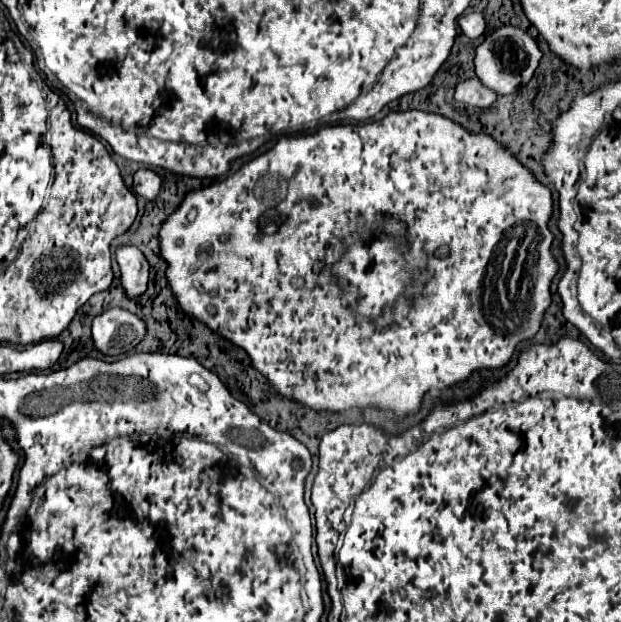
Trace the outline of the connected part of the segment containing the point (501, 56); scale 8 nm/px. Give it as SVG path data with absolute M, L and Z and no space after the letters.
M503 26L489 34L483 44L477 46L477 56L475 56L475 72L477 78L491 90L495 90L499 96L513 94L515 90L523 88L535 74L539 60L541 60L541 50L537 42L523 30L513 28L513 26Z

